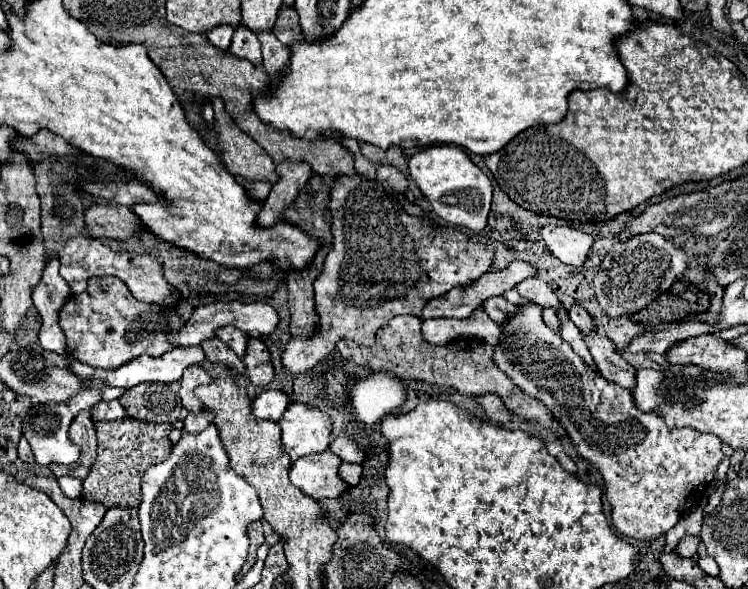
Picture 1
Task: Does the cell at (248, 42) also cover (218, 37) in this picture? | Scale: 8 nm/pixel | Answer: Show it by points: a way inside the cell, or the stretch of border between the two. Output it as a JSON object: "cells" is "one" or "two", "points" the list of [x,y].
{"cells":"two","points":[[228,51],[231,45],[231,38],[234,34],[235,28]]}

